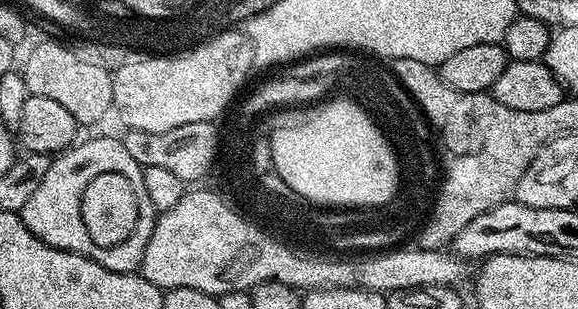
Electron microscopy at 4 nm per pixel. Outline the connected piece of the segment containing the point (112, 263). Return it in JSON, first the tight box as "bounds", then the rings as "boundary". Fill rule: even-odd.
{"bounds":[21,138,157,273],"boundary":[[[118,138],[115,139],[87,139],[76,142],[67,148],[66,151],[54,156],[45,173],[41,177],[41,185],[33,189],[29,201],[25,201],[21,212],[23,224],[33,232],[41,241],[53,245],[59,251],[72,251],[78,255],[88,255],[91,259],[96,259],[105,269],[114,271],[129,271],[132,273],[140,270],[145,253],[145,245],[155,228],[157,212],[155,206],[149,201],[149,193],[145,193],[145,181],[143,180],[143,168],[129,153],[125,150],[125,145]],[[86,203],[95,204],[96,208],[103,207],[127,207],[124,211],[119,211],[115,219],[123,223],[126,219],[132,219],[135,227],[127,227],[123,231],[123,236],[116,243],[106,243],[105,240],[95,240],[95,231],[90,224],[89,216],[83,213],[83,207]]]}

